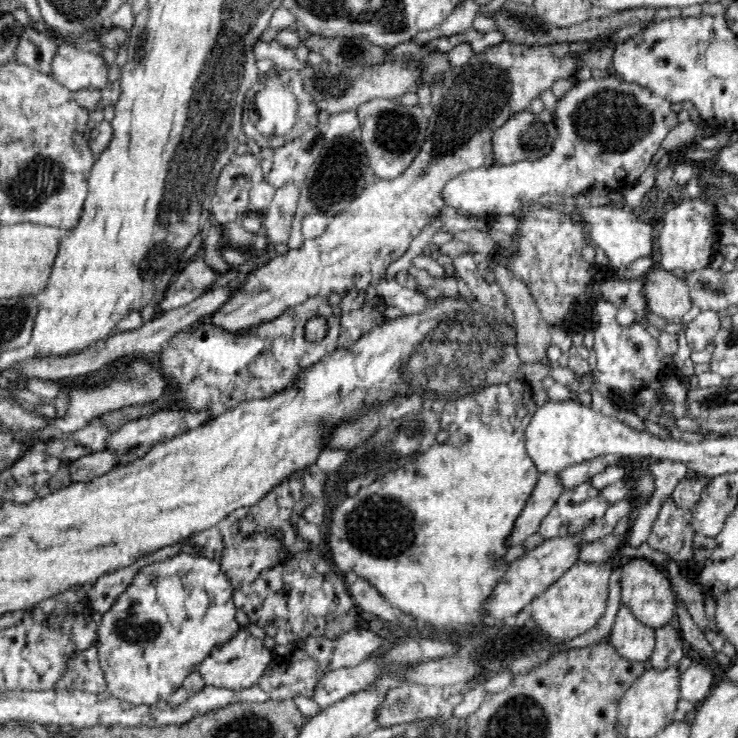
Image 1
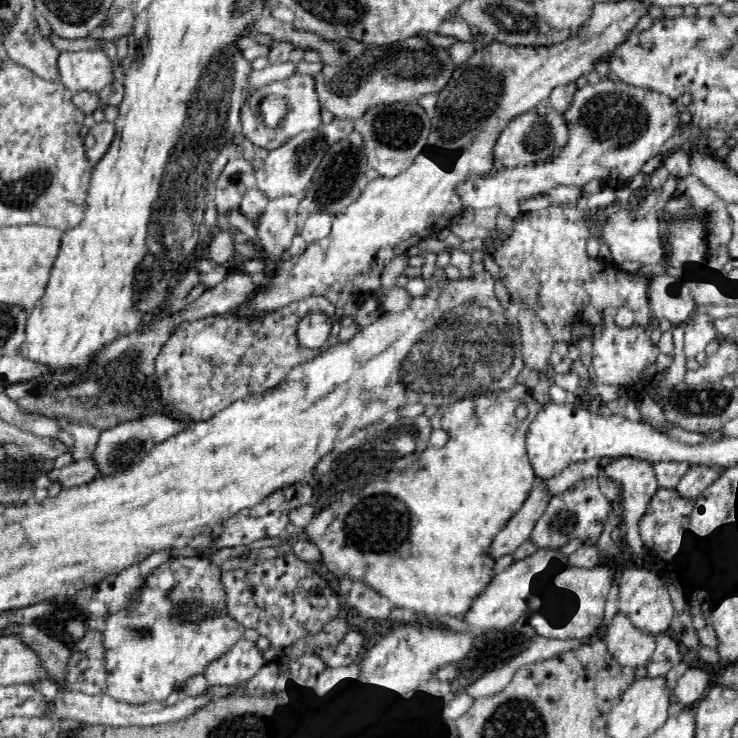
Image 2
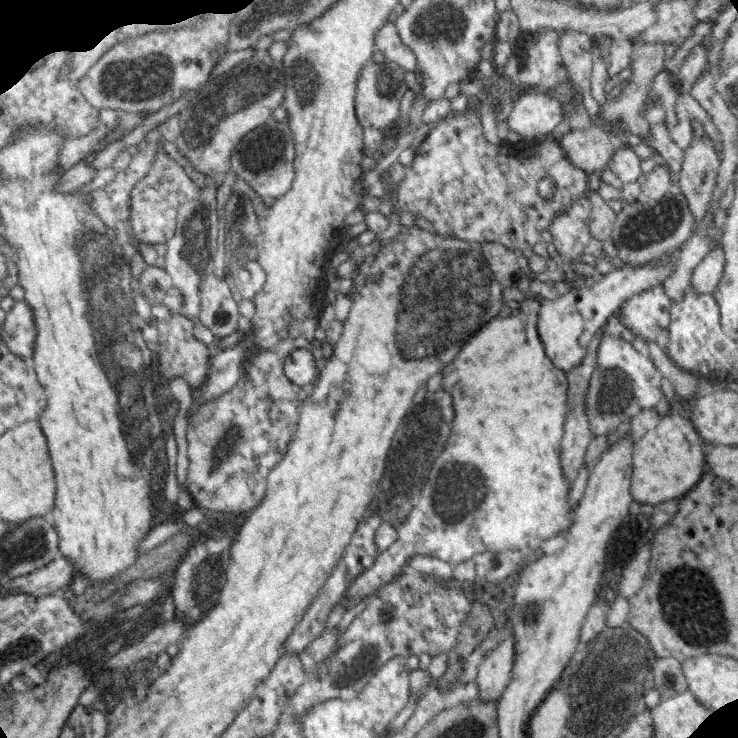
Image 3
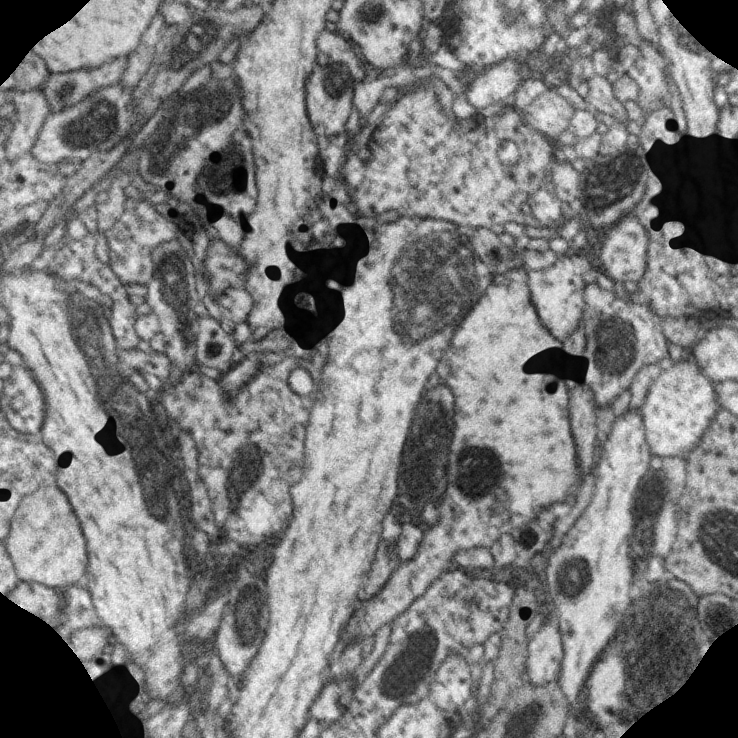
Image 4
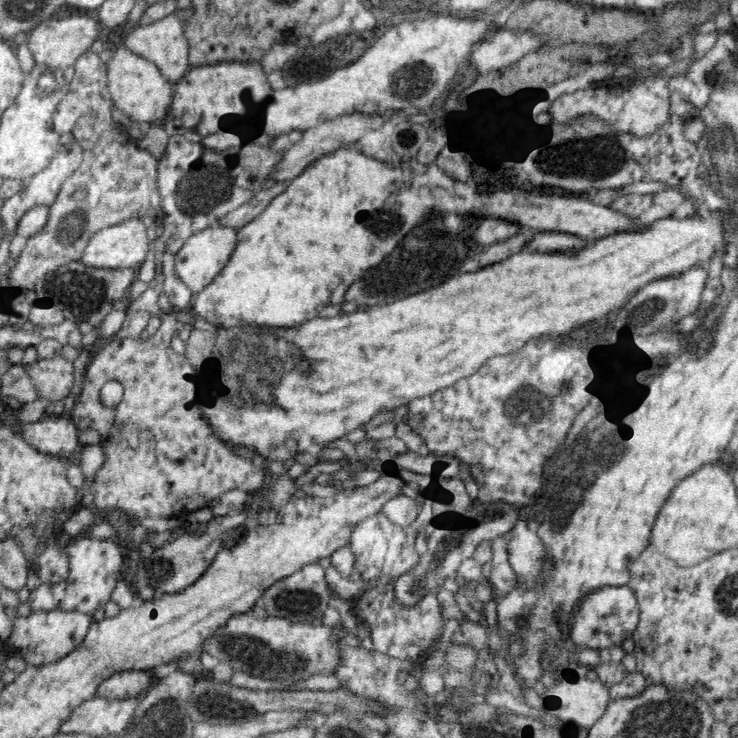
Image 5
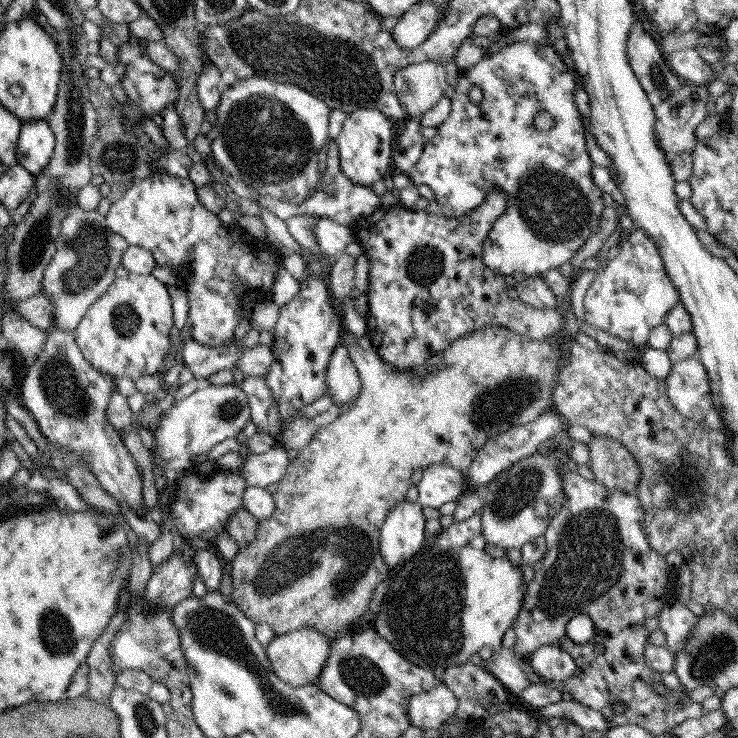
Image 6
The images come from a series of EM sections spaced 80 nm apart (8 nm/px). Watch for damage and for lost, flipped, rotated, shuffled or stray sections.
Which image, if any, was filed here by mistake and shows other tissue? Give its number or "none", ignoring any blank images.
6

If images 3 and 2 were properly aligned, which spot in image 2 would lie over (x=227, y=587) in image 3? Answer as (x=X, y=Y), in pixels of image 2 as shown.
(x=131, y=475)

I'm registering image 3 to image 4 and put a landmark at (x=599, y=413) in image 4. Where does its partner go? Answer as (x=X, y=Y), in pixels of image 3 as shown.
(x=586, y=456)

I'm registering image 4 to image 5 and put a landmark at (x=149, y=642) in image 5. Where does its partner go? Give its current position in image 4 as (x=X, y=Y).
(x=288, y=28)

